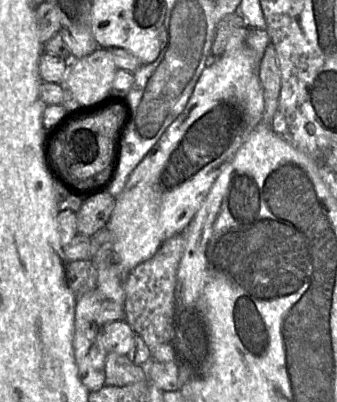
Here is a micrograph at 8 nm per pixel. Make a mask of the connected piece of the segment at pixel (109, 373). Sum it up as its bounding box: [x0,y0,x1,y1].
[105,353,147,386]

